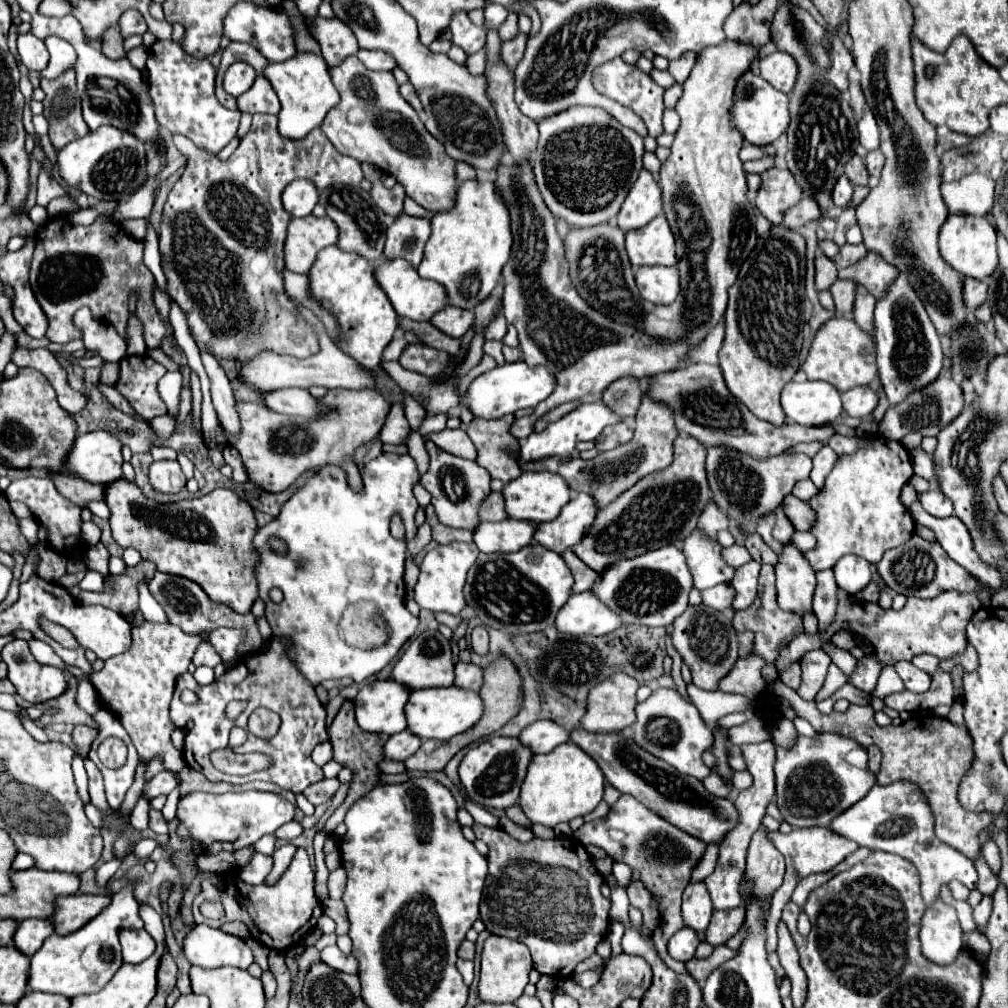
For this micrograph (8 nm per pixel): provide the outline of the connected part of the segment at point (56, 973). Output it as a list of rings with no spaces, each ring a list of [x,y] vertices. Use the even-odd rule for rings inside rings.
[[[125,888],[113,894],[111,904],[103,908],[101,914],[97,914],[93,920],[89,920],[89,924],[85,924],[77,932],[69,936],[51,934],[43,942],[39,952],[31,956],[31,968],[29,968],[29,980],[27,980],[29,990],[61,994],[69,1000],[81,994],[99,992],[123,964],[119,932],[125,928],[131,928],[131,930],[143,928],[143,920],[139,916],[139,902],[133,898],[131,888]]]

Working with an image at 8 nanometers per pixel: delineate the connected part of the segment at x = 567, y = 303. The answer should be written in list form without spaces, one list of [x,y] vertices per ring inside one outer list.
[[[499,164],[495,192],[505,200],[511,216],[513,254],[503,268],[503,314],[519,332],[519,346],[523,360],[531,366],[545,366],[555,376],[553,394],[543,400],[531,416],[513,422],[511,434],[525,440],[533,432],[537,418],[557,408],[563,402],[581,400],[591,392],[603,392],[613,380],[621,376],[653,376],[675,370],[689,346],[681,344],[653,344],[649,336],[637,332],[627,324],[617,324],[595,312],[577,294],[569,278],[569,264],[563,252],[563,240],[555,230],[555,216],[545,208],[535,184],[533,168],[517,168],[517,164]]]

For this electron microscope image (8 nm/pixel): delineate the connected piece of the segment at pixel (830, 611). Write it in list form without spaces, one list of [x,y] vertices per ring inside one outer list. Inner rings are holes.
[[[831,570],[817,572],[817,588],[813,596],[813,612],[819,620],[819,632],[823,634],[825,630],[831,628],[833,618],[837,614],[837,582],[833,578]]]

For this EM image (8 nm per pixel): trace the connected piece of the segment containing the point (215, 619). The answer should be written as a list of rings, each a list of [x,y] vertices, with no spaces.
[[[157,572],[155,578],[149,582],[149,592],[153,594],[153,598],[163,606],[165,614],[167,614],[167,620],[175,626],[179,626],[183,632],[193,632],[193,634],[199,634],[199,632],[209,632],[213,628],[221,628],[221,626],[227,626],[227,628],[247,628],[247,638],[245,642],[239,646],[239,654],[243,652],[249,652],[249,650],[259,650],[261,644],[263,644],[263,638],[259,634],[259,628],[251,626],[251,618],[253,614],[237,614],[233,612],[229,606],[225,604],[219,604],[219,602],[213,602],[199,584],[195,584],[193,580],[187,580],[187,578],[181,578],[181,576],[171,576],[171,574],[163,574],[163,572]]]

